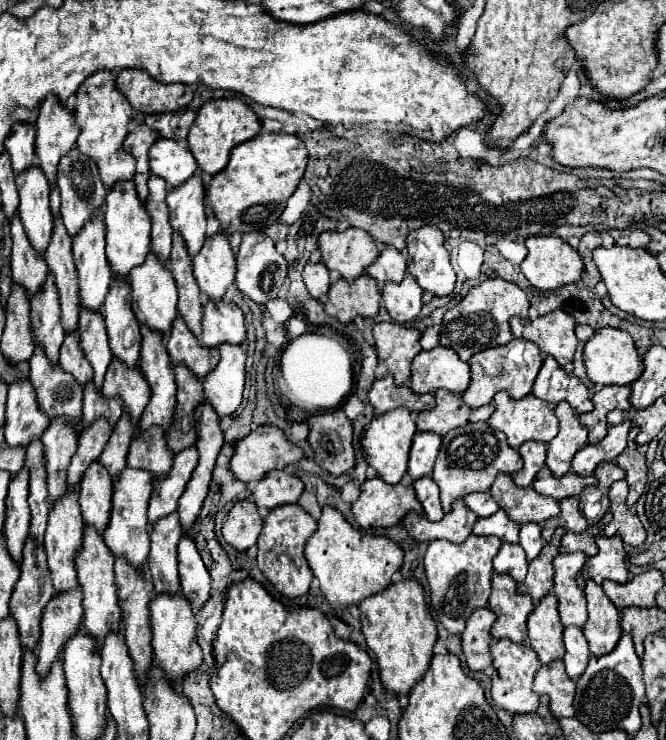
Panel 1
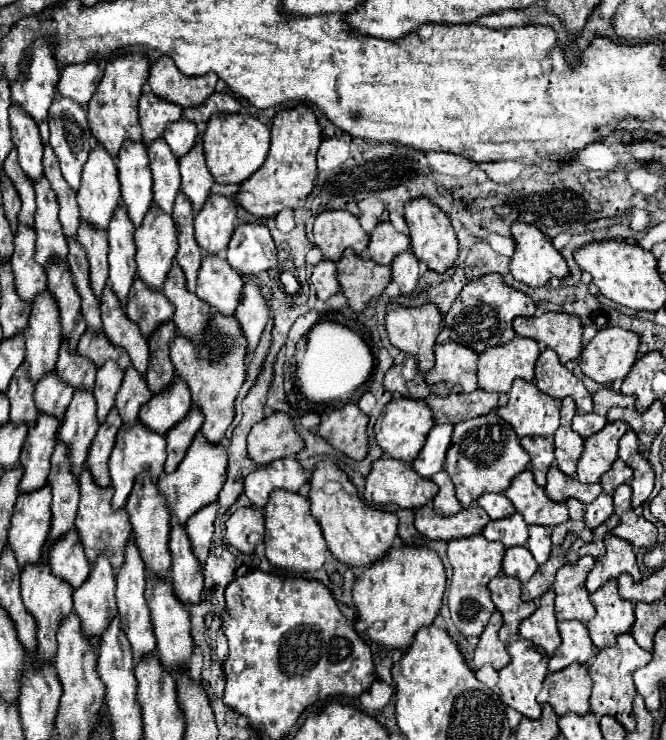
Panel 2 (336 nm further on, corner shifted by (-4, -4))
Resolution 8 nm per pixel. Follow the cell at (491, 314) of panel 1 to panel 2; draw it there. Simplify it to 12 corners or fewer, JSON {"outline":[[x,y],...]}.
{"outline":[[486,274],[462,288],[444,326],[480,354],[510,342],[534,302]]}

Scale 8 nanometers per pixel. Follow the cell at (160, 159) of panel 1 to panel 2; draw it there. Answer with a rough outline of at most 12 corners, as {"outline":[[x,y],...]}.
{"outline":[[194,122],[166,126],[162,138],[180,158],[194,146]]}

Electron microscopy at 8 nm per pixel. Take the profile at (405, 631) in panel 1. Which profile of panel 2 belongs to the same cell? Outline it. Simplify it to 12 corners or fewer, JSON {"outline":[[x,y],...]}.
{"outline":[[390,548],[354,582],[368,636],[406,650],[446,590],[438,554]]}

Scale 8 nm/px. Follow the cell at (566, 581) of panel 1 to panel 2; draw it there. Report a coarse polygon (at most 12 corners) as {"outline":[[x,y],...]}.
{"outline":[[592,556],[558,570],[558,620],[586,624],[596,608],[584,588]]}

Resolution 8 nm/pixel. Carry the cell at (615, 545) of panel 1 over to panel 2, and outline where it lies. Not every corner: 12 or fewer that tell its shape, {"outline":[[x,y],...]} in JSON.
{"outline":[[612,534],[606,554],[586,578],[586,590],[620,574],[640,580],[632,546]]}

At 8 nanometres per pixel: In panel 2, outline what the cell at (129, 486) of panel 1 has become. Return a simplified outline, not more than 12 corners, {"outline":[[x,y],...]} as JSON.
{"outline":[[140,420],[118,430],[110,454],[114,508],[122,508],[134,478],[156,482],[166,438]]}

